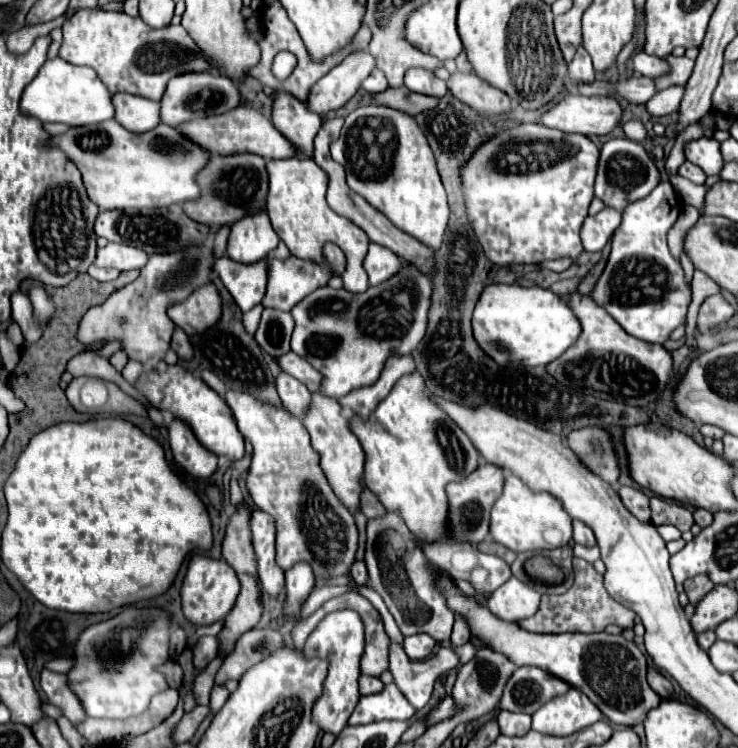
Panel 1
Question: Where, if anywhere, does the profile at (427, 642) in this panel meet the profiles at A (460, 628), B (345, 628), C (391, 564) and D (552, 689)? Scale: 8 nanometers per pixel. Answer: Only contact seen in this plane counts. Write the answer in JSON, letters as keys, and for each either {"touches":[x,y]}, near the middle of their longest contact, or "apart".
{"A":"apart","B":"apart","C":{"touches":[425,633]},"D":"apart"}

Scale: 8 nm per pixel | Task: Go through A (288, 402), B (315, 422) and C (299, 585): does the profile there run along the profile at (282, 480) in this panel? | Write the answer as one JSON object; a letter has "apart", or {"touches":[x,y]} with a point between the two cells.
{"A":{"touches":[291,412]},"B":{"touches":[322,469]},"C":{"touches":[306,562]}}

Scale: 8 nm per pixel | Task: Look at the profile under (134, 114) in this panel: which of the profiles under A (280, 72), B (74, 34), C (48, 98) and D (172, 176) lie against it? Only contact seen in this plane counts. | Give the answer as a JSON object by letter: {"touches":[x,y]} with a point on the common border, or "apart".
{"A":"apart","B":{"touches":[138,95]},"C":{"touches":[114,104]},"D":{"touches":[131,130]}}

